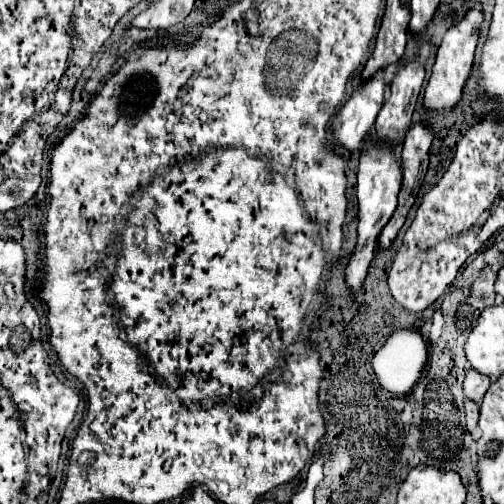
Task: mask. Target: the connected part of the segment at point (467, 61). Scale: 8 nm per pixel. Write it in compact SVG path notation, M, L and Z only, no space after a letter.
M475 4L465 12L461 22L457 22L455 26L451 26L445 32L443 42L437 50L437 58L435 58L435 64L433 64L433 74L431 74L429 84L425 88L425 108L439 110L439 112L441 110L451 110L461 100L465 80L469 78L469 72L471 72L471 66L473 66L473 54L475 54L481 22L483 22L483 10L481 10L479 4Z

